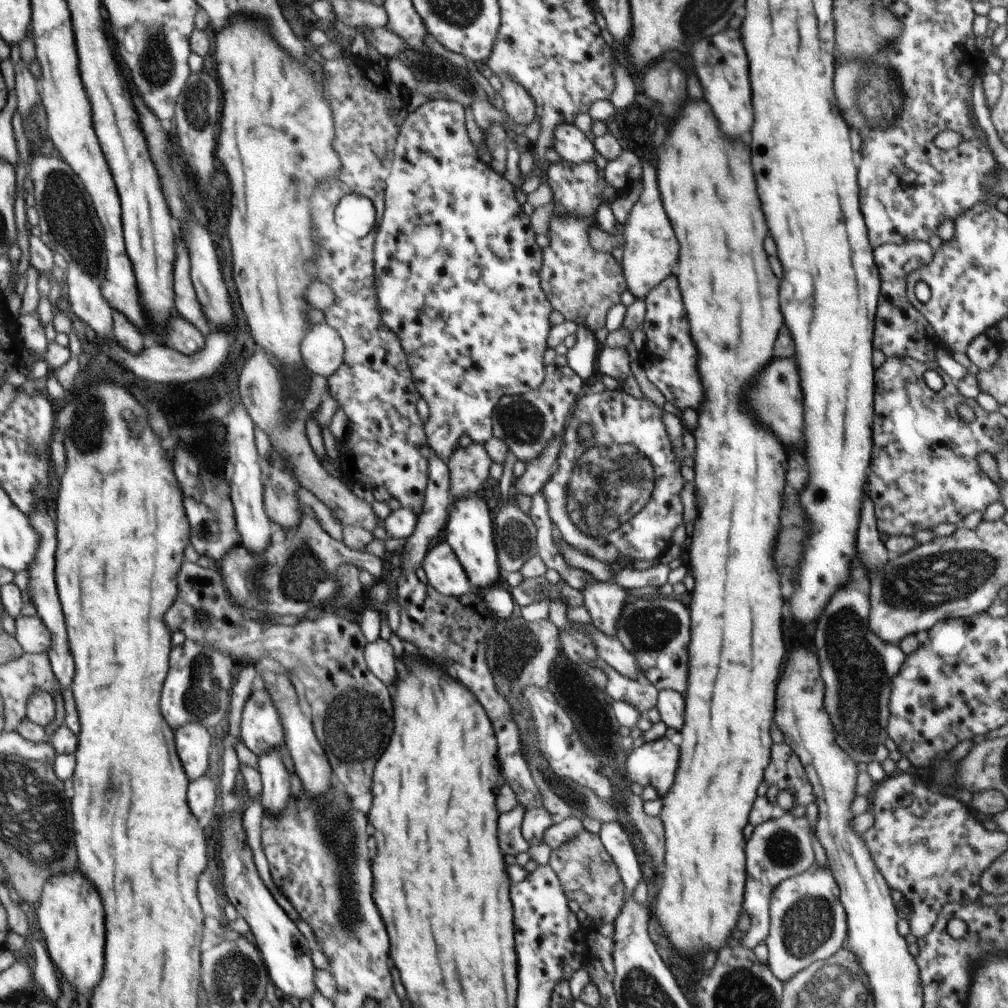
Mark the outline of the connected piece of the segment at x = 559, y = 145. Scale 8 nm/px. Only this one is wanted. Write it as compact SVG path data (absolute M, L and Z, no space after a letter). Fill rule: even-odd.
M570 123L559 124L553 132L553 148L562 159L571 163L593 161L596 152L593 142Z

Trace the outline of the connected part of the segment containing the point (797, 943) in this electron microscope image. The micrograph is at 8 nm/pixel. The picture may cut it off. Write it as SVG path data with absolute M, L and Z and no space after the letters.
M816 862L803 873L783 880L774 889L769 908L771 923L768 936L764 942L768 949L766 963L777 979L785 983L813 962L830 958L844 946L848 925L846 911L839 896L839 888L833 874L828 869L823 870Z

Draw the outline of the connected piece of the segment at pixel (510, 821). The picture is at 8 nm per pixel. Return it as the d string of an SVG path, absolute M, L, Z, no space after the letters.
M518 805L514 810L502 814L498 818L498 840L502 852L510 856L516 856L520 852L528 852L531 844L522 836L521 824L526 809Z

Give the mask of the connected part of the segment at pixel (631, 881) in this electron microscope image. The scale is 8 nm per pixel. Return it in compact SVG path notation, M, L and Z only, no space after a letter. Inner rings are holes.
M620 822L604 823L598 836L605 849L616 863L619 875L625 884L625 896L632 895L636 885L642 880L642 872L634 848Z

